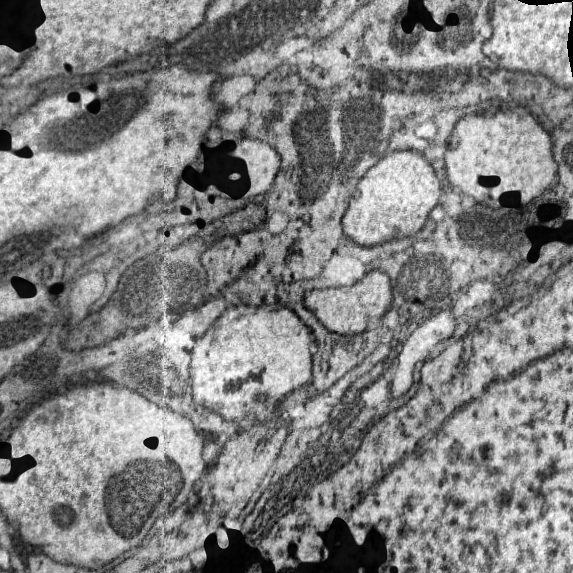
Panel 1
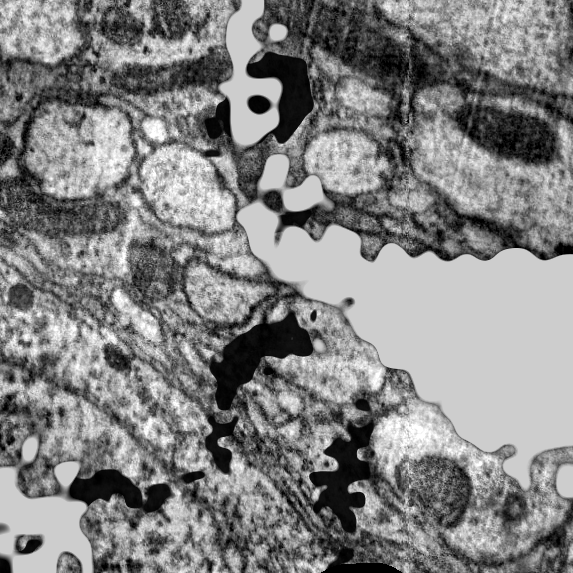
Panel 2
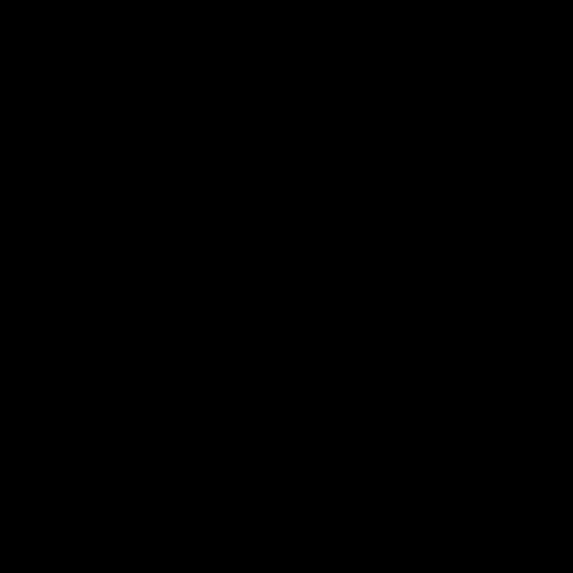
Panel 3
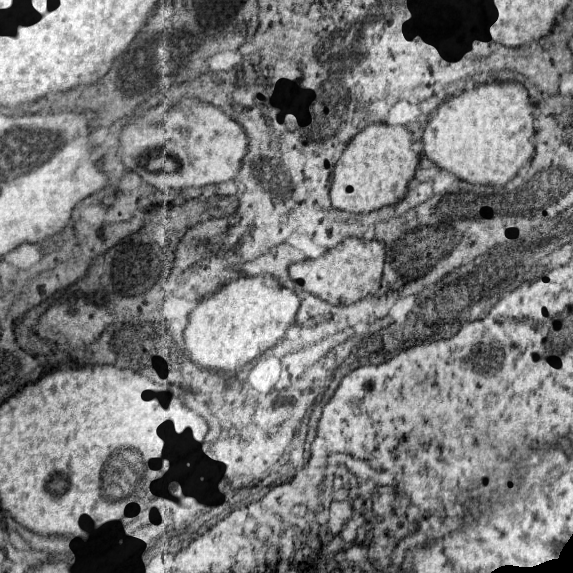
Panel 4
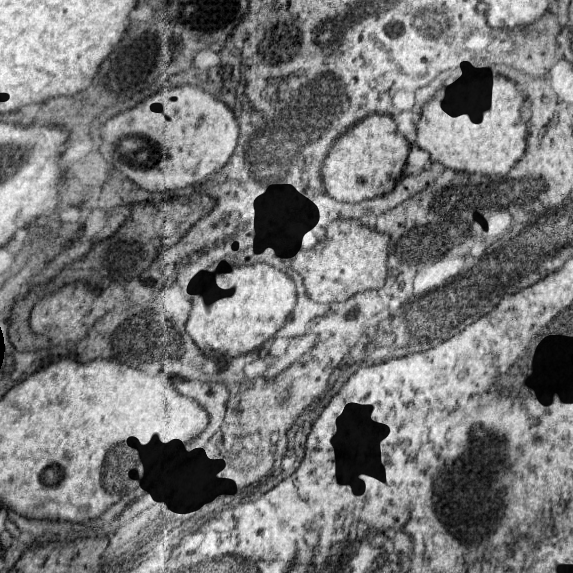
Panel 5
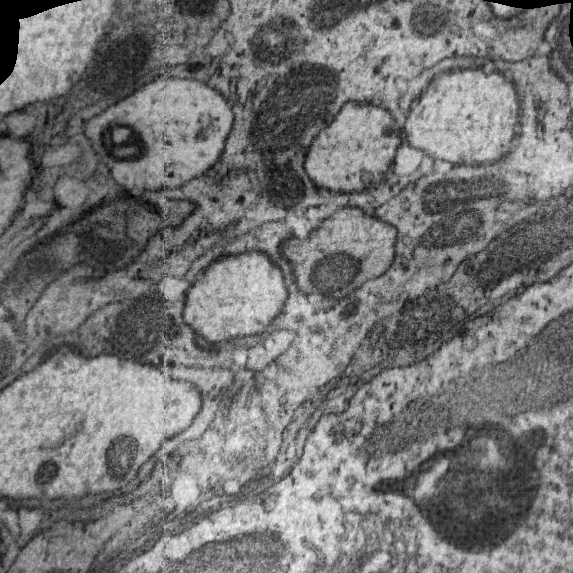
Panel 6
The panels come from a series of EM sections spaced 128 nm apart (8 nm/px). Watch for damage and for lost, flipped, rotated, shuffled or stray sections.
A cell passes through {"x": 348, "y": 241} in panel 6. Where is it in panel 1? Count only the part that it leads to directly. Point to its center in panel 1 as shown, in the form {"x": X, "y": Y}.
{"x": 346, "y": 311}

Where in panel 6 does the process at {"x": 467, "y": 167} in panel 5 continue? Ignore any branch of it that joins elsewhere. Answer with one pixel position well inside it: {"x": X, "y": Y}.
{"x": 466, "y": 116}

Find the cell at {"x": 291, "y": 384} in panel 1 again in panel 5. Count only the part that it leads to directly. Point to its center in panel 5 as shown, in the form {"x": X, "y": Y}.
{"x": 241, "y": 311}

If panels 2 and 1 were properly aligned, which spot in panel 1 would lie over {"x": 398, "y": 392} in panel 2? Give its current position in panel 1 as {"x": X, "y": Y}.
{"x": 174, "y": 392}

